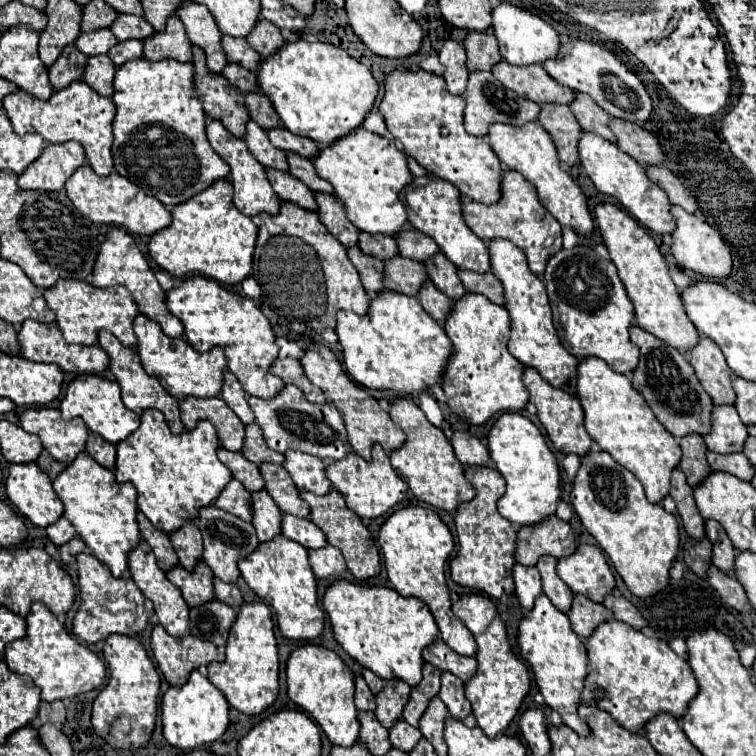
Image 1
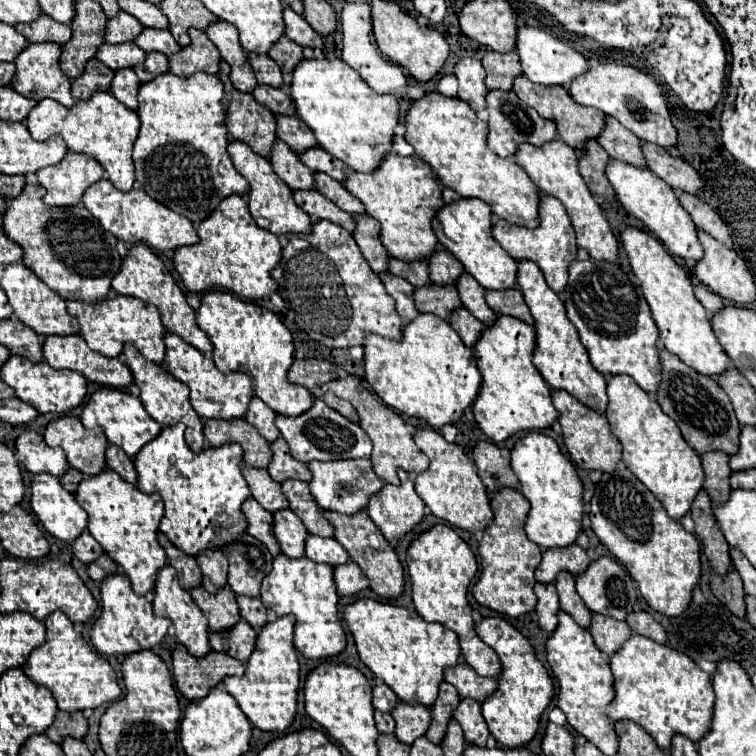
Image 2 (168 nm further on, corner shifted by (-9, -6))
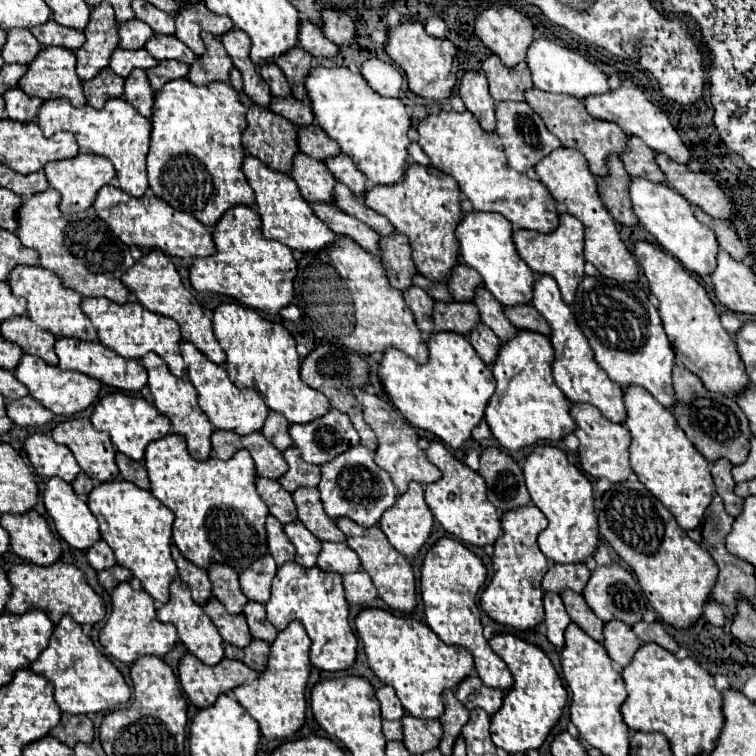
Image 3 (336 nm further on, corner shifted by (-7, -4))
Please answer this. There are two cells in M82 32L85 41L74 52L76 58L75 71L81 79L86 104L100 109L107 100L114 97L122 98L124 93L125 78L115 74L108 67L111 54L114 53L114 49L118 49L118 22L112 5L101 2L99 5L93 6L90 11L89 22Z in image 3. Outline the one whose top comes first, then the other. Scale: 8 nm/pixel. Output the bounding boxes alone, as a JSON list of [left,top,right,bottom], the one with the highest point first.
[[74,2,118,82],[82,66,125,109]]

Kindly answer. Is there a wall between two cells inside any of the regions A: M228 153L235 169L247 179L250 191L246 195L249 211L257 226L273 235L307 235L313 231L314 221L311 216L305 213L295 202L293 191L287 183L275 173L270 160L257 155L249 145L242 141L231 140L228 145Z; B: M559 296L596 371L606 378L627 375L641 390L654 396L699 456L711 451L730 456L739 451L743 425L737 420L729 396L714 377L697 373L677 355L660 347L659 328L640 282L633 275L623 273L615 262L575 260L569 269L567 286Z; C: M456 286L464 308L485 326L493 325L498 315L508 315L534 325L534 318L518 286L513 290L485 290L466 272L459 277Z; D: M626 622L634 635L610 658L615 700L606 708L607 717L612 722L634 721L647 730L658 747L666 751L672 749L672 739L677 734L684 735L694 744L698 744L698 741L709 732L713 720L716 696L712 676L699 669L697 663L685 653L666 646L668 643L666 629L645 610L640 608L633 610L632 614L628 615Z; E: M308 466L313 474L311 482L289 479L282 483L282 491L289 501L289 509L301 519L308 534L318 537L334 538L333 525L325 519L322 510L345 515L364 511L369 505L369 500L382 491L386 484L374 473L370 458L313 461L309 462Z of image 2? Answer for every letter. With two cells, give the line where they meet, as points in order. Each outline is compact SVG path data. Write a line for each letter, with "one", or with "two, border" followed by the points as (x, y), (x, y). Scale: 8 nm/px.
A: one
B: two, border (660, 347), (661, 382), (655, 396)
C: two, border (486, 290), (485, 302), (498, 314)
D: two, border (634, 634), (641, 634), (665, 644)
E: two, border (308, 482), (309, 492), (321, 510)

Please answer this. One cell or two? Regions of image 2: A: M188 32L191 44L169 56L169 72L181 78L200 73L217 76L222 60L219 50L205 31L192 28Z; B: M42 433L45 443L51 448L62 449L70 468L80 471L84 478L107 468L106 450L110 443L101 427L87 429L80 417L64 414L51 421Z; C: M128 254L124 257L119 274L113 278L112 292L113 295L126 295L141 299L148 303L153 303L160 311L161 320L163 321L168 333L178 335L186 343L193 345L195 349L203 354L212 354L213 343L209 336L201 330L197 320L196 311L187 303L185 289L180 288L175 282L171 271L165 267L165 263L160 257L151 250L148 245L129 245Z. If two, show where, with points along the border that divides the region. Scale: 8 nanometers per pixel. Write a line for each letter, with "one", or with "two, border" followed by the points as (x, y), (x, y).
A: one
B: one
C: one

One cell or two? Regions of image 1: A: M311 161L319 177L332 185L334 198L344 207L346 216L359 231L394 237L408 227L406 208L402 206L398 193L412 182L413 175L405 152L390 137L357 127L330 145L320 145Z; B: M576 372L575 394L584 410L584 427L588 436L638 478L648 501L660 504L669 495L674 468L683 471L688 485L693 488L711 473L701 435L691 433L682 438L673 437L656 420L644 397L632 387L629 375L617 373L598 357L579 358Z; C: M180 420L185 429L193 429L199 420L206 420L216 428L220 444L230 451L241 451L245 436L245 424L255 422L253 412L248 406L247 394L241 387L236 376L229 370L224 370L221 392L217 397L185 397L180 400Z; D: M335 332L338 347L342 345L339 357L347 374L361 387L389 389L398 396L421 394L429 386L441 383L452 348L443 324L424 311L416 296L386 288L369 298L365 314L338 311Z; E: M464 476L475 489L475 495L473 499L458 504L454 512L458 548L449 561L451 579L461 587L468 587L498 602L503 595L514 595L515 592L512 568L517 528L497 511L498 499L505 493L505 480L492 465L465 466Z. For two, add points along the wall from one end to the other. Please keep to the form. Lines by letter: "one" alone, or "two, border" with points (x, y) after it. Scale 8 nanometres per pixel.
A: one
B: two, border (679, 438), (680, 457), (677, 467)
C: two, border (220, 396), (225, 404), (245, 423)
D: one
E: one

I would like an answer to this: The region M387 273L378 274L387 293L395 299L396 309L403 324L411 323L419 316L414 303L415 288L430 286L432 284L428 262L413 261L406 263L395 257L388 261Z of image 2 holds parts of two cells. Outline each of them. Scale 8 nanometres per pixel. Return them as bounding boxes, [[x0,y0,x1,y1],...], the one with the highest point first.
[[388,257,432,288],[378,272,419,324]]

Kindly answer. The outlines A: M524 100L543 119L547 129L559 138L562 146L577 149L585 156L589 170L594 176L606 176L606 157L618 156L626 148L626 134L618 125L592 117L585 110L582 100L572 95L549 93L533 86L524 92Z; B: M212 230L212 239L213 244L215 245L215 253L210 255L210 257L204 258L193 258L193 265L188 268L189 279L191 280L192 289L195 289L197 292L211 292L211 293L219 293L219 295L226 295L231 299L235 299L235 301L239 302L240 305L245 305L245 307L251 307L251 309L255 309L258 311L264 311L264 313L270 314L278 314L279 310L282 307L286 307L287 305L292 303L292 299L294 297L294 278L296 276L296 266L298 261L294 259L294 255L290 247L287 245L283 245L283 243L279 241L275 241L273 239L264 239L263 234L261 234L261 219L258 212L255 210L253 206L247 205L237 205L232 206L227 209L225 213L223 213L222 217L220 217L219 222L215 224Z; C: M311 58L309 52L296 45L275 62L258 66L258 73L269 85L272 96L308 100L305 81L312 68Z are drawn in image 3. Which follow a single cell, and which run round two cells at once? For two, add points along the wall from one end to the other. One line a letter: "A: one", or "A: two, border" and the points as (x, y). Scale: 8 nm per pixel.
A: one
B: one
C: two, border (275, 62), (284, 74), (292, 95)

